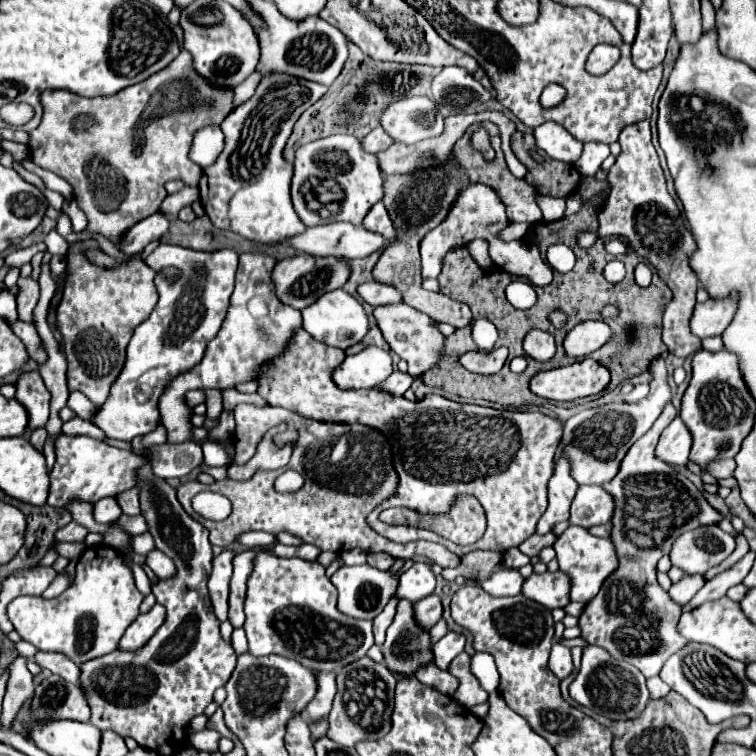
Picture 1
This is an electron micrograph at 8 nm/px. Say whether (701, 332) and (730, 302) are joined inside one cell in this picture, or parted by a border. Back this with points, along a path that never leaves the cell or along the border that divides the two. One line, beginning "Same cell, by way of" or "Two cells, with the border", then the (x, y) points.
Same cell, by way of (714, 314)

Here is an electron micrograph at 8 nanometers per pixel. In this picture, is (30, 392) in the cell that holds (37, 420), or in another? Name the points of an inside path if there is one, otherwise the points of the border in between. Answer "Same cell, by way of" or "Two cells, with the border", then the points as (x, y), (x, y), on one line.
Same cell, by way of (34, 406)

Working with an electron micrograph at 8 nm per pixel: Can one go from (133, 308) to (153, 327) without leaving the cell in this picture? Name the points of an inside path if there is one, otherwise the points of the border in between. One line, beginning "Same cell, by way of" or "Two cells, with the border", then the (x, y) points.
Two cells, with the border (126, 356), (127, 347), (134, 335), (134, 330), (150, 317), (152, 310), (154, 310), (158, 303), (159, 294), (154, 282), (155, 275)

